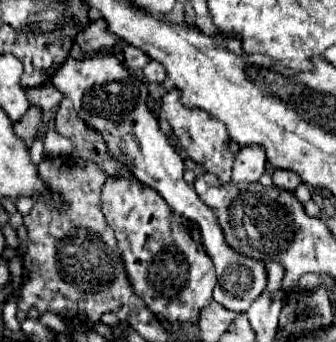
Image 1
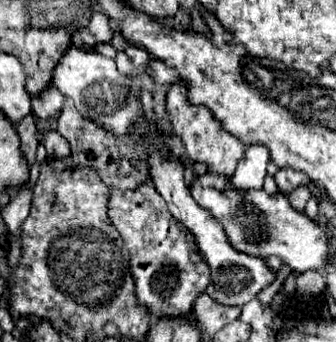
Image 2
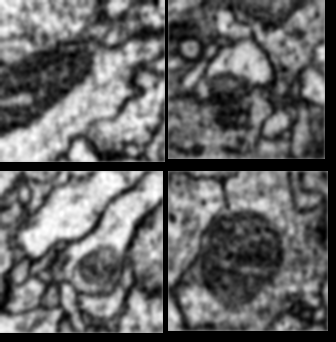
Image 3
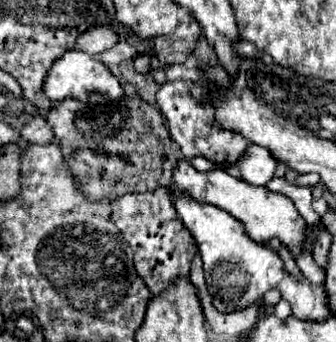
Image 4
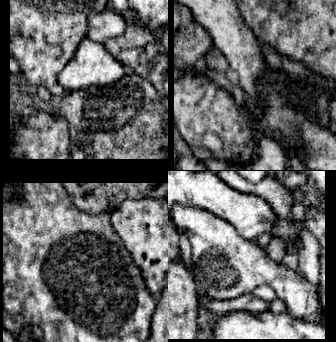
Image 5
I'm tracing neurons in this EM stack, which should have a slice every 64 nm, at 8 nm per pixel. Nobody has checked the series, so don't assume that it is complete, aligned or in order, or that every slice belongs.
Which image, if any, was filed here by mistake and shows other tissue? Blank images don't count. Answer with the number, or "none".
none

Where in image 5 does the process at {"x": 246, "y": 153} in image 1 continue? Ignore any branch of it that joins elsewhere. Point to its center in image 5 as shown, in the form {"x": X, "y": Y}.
{"x": 269, "y": 159}

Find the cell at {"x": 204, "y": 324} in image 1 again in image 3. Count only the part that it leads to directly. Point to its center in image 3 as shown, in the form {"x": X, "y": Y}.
{"x": 105, "y": 307}

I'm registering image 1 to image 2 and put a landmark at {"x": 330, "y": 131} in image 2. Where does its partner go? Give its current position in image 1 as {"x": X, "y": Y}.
{"x": 331, "y": 138}

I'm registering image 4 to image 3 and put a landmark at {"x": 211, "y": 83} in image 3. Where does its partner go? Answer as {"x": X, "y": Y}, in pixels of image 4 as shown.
{"x": 118, "y": 94}

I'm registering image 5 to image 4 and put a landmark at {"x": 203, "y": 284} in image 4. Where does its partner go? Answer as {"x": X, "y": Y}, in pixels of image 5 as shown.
{"x": 194, "y": 275}

